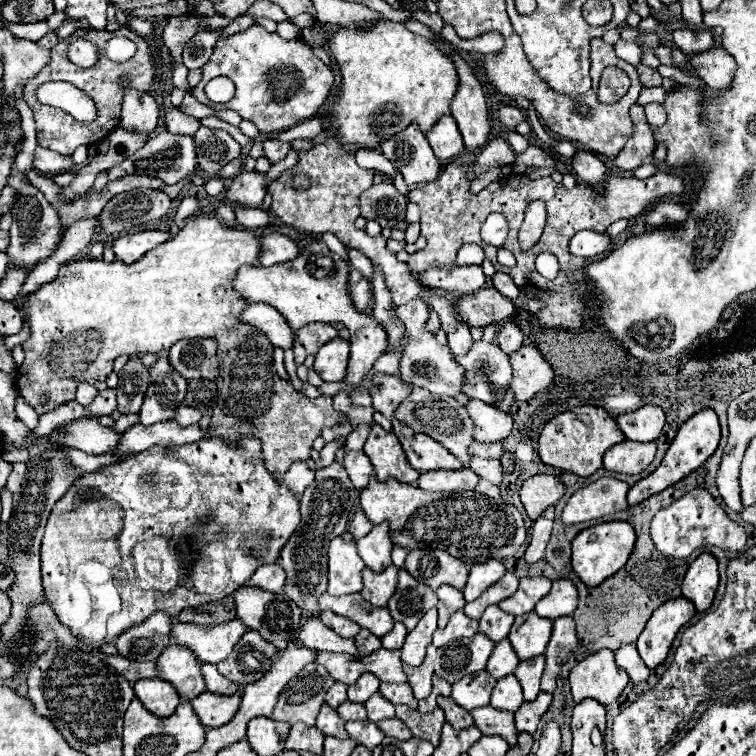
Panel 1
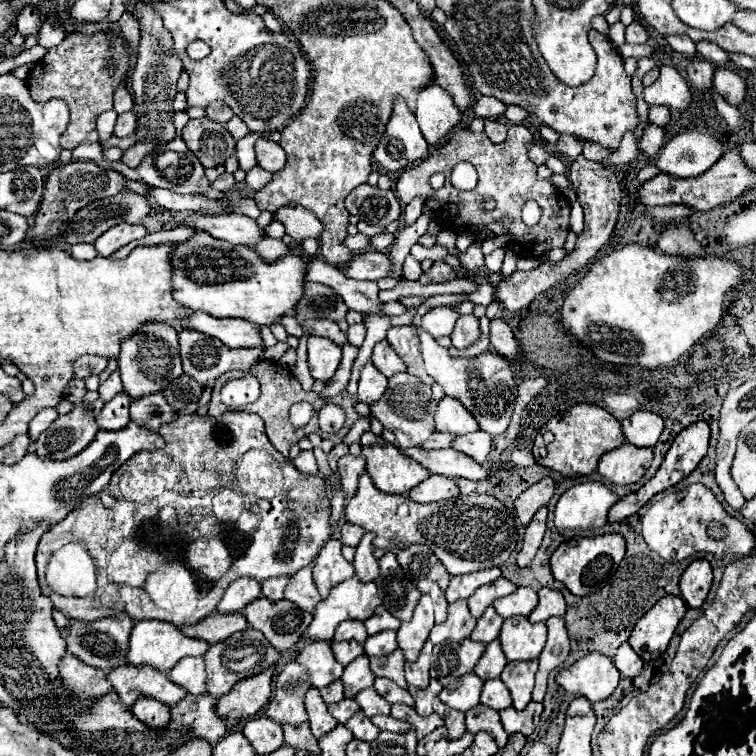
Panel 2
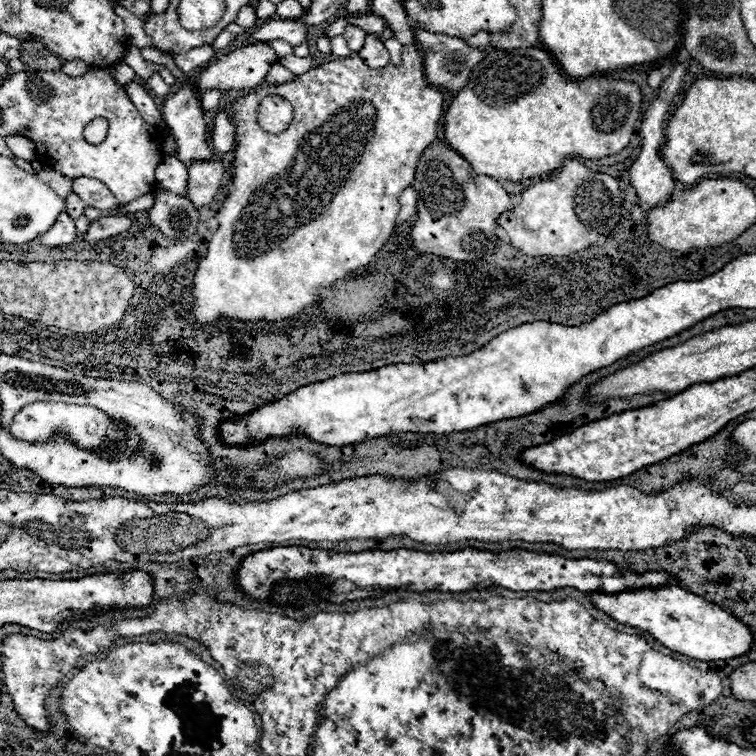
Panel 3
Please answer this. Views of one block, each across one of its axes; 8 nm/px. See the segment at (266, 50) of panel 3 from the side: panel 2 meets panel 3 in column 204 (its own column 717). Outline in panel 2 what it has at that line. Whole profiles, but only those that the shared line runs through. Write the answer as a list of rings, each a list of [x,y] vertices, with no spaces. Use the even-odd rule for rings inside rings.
[[[716,68],[714,72],[714,88],[718,90],[720,96],[726,98],[726,102],[730,102],[732,106],[740,106],[744,102],[744,94],[746,94],[746,82],[734,74],[732,70],[726,68]]]

